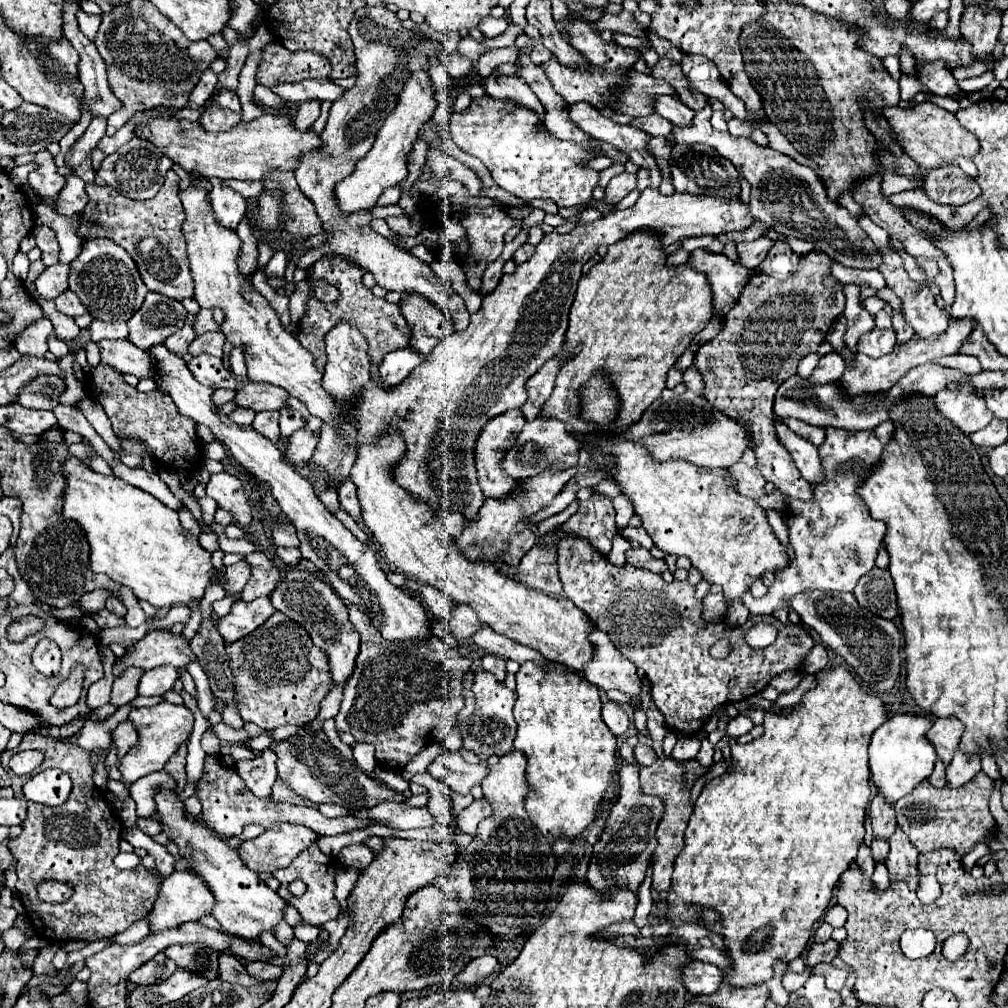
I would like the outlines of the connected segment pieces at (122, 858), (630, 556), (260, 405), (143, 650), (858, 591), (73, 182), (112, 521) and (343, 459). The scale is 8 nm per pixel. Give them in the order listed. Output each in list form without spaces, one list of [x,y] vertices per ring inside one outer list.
[[[119,852],[119,854],[115,856],[115,866],[117,866],[119,870],[131,870],[131,868],[135,868],[139,862],[141,862],[141,858],[139,858],[137,854]]]
[[[639,546],[639,548],[629,548],[629,550],[625,552],[625,556],[627,556],[627,562],[629,562],[631,566],[647,568],[647,570],[653,570],[653,572],[657,572],[657,574],[661,574],[661,572],[667,568],[665,560],[653,558],[651,552],[645,550],[645,548],[641,548],[641,546]]]
[[[245,380],[235,396],[235,404],[239,408],[251,408],[255,412],[277,410],[281,408],[281,404],[285,404],[285,400],[289,400],[289,394],[285,390],[273,384],[251,382],[251,380]]]
[[[151,630],[135,644],[133,652],[127,652],[125,658],[113,666],[113,674],[121,674],[121,670],[131,664],[145,670],[163,664],[185,668],[193,660],[195,654],[181,634],[171,634],[171,630]]]
[[[875,566],[869,574],[865,574],[865,578],[859,580],[853,594],[865,610],[881,618],[893,620],[899,614],[897,594],[895,594],[893,580],[887,570],[881,570]]]
[[[67,176],[65,188],[59,192],[59,202],[53,208],[61,216],[71,216],[79,214],[85,208],[87,200],[89,198],[85,194],[85,182],[81,182],[81,178],[77,176]]]
[[[69,458],[63,462],[61,472],[65,474],[65,488],[63,488],[63,510],[61,514],[67,520],[73,520],[85,532],[89,542],[89,560],[91,570],[107,574],[109,578],[129,586],[139,600],[147,600],[155,608],[171,608],[173,604],[189,606],[191,600],[199,600],[209,586],[213,576],[213,564],[209,552],[205,552],[197,538],[183,530],[179,522],[179,514],[167,508],[163,502],[153,498],[149,492],[135,488],[123,482],[117,476],[103,476],[93,472],[81,458]]]
[[[323,424],[321,438],[311,462],[323,468],[333,484],[339,484],[351,478],[349,470],[355,462],[355,452],[353,448],[347,448],[347,444],[343,444],[343,438],[337,436],[337,430],[333,430],[333,426],[329,428]]]

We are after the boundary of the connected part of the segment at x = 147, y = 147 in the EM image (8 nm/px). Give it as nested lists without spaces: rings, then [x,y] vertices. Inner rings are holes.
[[[133,138],[125,146],[121,146],[117,152],[105,156],[97,176],[103,178],[119,194],[131,200],[149,200],[159,192],[159,188],[165,182],[165,174],[171,168],[173,168],[173,160],[165,158],[163,154],[157,154],[157,148],[151,142],[141,142],[139,138]]]

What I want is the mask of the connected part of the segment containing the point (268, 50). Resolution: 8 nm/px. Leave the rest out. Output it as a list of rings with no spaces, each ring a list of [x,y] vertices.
[[[279,42],[263,48],[257,82],[275,86],[277,82],[301,82],[303,78],[329,78],[329,60],[315,52],[289,52]]]

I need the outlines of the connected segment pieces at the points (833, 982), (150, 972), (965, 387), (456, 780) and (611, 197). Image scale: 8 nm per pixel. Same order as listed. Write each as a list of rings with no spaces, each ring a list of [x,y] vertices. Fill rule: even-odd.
[[[817,964],[811,972],[813,972],[813,974],[821,974],[821,976],[825,976],[829,990],[841,990],[841,988],[845,986],[847,976],[849,976],[847,970],[835,968],[835,966],[831,966],[831,964]]]
[[[163,952],[157,954],[155,958],[151,958],[149,962],[145,962],[141,968],[137,968],[131,974],[131,982],[139,984],[139,986],[153,986],[153,984],[161,984],[165,982],[173,972],[177,970],[175,962],[169,960]]]
[[[961,382],[955,390],[945,390],[935,394],[933,402],[945,414],[959,430],[963,430],[967,436],[975,430],[985,428],[993,414],[985,406],[985,400],[975,394],[975,386]]]
[[[447,752],[437,756],[427,772],[437,778],[439,782],[447,784],[451,790],[469,794],[469,790],[479,784],[487,776],[487,766],[485,764],[469,764],[461,758],[459,752]]]
[[[623,172],[619,176],[615,176],[609,186],[607,186],[607,192],[605,192],[605,204],[619,204],[631,190],[637,188],[637,174],[629,174],[629,172]]]

